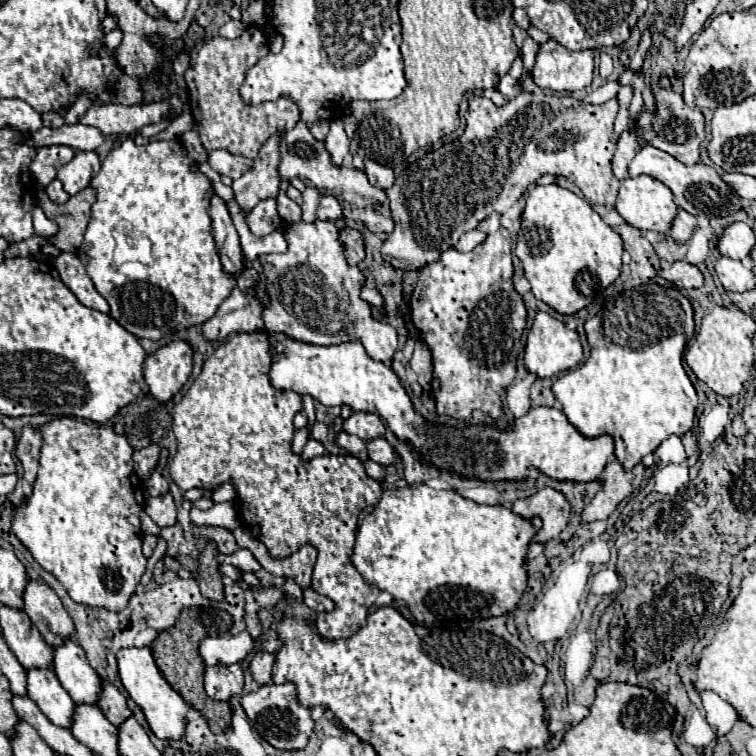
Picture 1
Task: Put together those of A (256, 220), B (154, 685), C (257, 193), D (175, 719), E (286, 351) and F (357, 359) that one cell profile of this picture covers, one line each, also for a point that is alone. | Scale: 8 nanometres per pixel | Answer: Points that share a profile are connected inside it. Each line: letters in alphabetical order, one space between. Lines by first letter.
A
B D
C
E F

